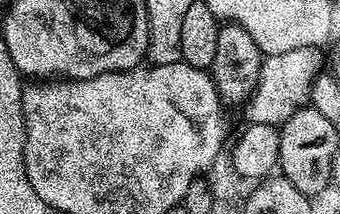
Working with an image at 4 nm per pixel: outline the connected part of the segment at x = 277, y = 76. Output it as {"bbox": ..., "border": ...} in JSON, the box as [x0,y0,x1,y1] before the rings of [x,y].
{"bbox":[245,46,323,126],"border":[[[299,46],[299,50],[287,50],[283,54],[265,56],[261,62],[261,73],[257,79],[257,86],[247,101],[249,109],[245,112],[246,121],[249,124],[275,124],[280,126],[285,123],[287,118],[291,118],[294,110],[308,105],[310,103],[313,83],[316,82],[317,76],[323,72],[321,51],[320,47]]]}

